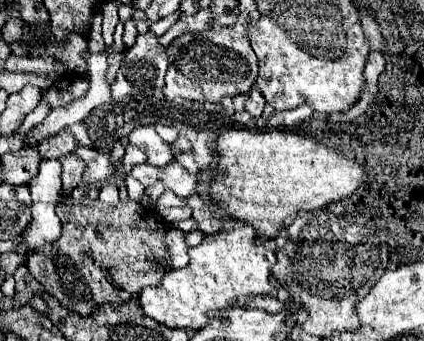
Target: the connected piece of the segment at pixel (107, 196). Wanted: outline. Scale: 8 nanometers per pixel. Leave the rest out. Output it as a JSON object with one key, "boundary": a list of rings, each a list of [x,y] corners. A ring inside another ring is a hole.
{"boundary":[[[105,185],[101,189],[101,193],[99,193],[99,199],[103,203],[107,203],[107,205],[117,205],[119,203],[119,191],[117,191],[117,187],[115,185]]]}

